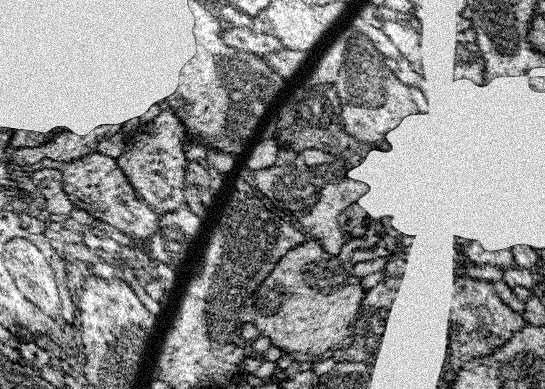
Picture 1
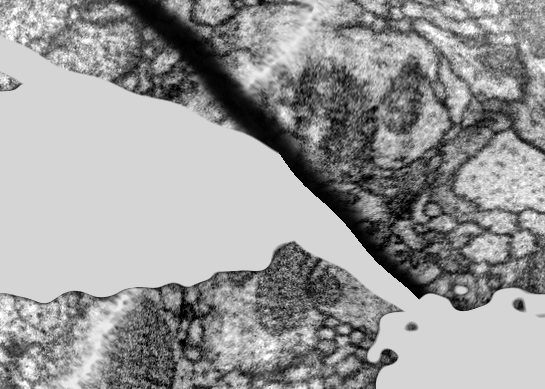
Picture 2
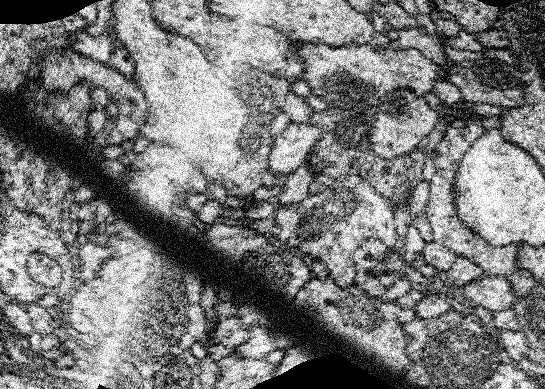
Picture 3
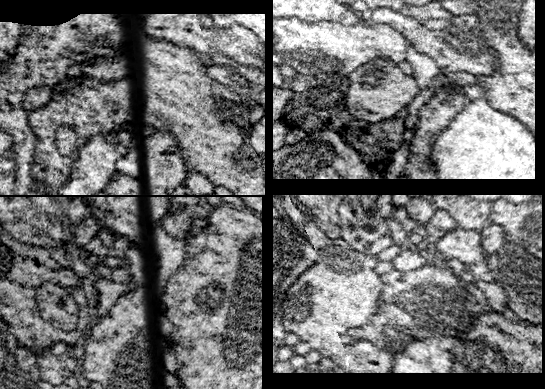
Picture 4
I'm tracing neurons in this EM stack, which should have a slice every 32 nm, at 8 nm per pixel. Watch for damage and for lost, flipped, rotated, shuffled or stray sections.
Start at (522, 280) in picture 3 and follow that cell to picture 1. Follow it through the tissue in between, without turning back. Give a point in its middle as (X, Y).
(524, 254)

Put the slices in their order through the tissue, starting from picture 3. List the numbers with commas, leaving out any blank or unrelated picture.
3, 4, 2, 1

